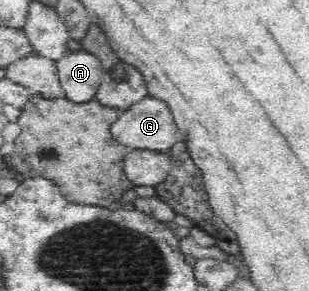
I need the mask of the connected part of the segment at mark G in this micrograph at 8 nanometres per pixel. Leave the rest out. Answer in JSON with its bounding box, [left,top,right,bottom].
[111,96,183,153]

